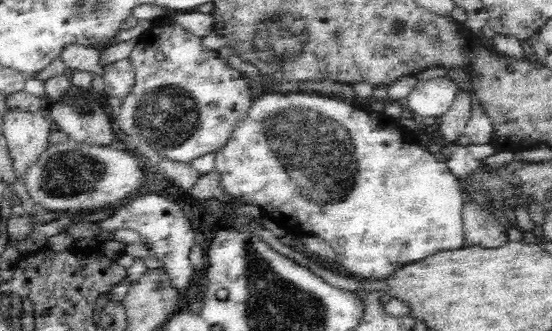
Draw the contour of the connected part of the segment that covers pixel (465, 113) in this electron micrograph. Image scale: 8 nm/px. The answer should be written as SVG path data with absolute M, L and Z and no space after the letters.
M461 89L455 94L453 104L446 114L439 120L439 134L446 143L454 143L464 135L471 113L471 96Z

